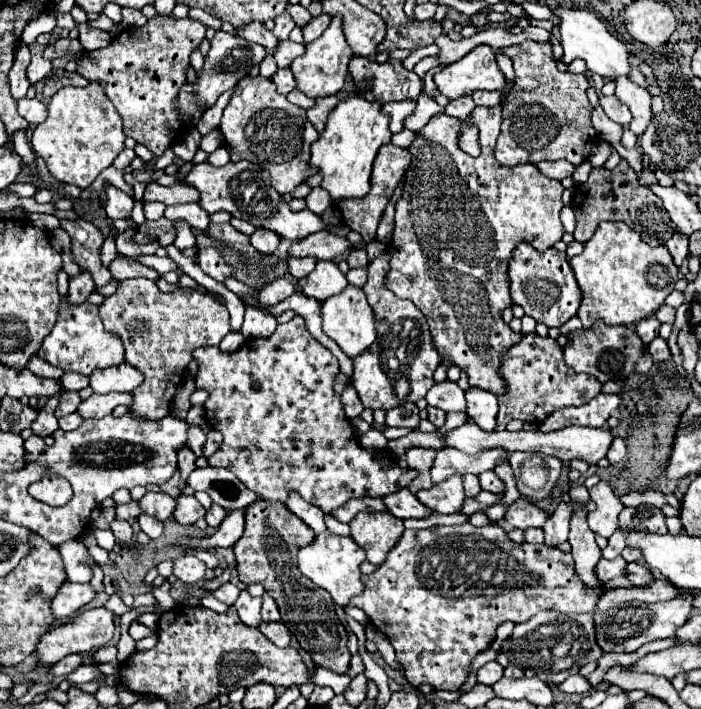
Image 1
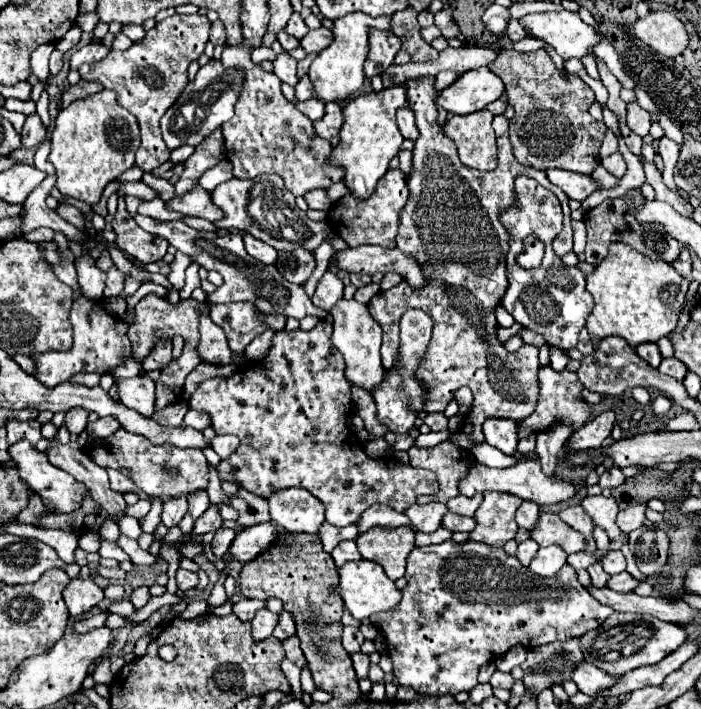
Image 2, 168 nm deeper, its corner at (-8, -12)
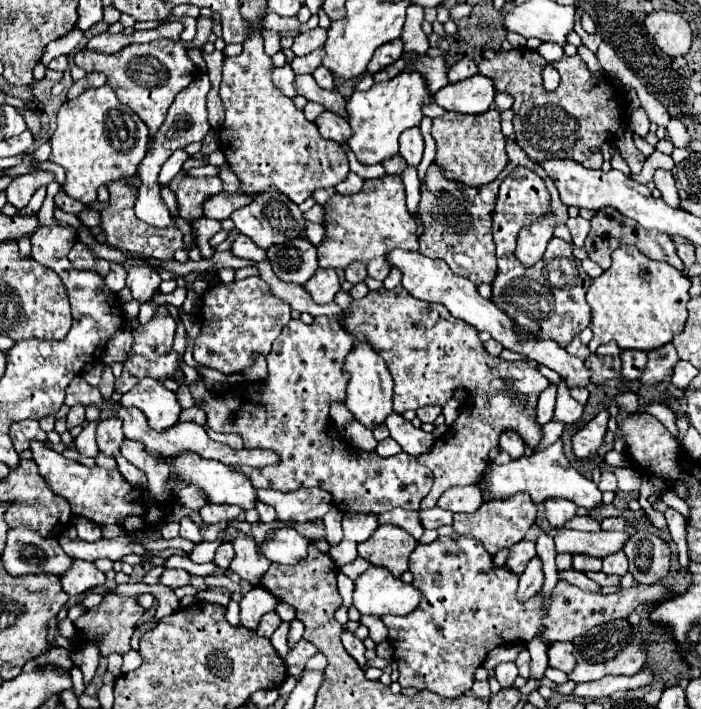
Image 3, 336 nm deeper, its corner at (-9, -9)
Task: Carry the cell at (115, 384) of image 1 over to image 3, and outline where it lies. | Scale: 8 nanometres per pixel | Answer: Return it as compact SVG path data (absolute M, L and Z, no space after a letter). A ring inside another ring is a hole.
M157 379L139 381L129 393L121 397L123 407L137 407L147 415L147 421L153 429L165 431L179 421L181 405L175 399L175 393L165 389Z

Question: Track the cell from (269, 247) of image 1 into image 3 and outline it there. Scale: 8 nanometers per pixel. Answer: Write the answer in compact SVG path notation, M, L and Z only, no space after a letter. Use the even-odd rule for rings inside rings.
M239 235L235 239L235 243L231 245L231 253L235 257L241 257L241 259L251 259L251 261L265 261L267 259L267 251L253 245L253 241L249 241L249 237L245 235Z

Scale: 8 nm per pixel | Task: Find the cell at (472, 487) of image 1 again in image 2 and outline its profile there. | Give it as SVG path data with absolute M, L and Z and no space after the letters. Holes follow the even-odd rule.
M458 494L458 496L454 496L452 500L448 500L448 502L446 502L446 506L448 506L448 510L450 510L450 512L462 514L462 516L474 516L474 512L476 512L476 508L480 506L480 502L482 502L482 496L466 498L466 496Z

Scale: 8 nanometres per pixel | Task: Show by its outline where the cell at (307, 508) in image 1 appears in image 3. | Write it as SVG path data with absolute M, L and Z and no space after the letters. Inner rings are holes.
M255 489L257 499L277 511L281 523L307 523L323 517L331 507L331 495L323 489L297 489L281 493L275 489Z

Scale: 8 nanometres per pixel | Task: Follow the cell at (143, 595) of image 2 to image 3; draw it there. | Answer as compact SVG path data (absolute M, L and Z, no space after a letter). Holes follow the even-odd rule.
M109 593L109 597L105 597L101 605L89 609L89 613L79 617L75 625L77 629L87 631L89 639L105 633L105 639L99 647L101 655L109 653L123 655L131 649L129 639L143 613L145 609L139 605L137 597Z

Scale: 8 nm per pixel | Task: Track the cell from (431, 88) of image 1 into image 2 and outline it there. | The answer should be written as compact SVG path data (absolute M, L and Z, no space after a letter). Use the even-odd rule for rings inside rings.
M440 72L438 76L436 76L436 90L440 92L440 90L444 90L444 88L448 88L452 82L456 82L458 80L458 72Z

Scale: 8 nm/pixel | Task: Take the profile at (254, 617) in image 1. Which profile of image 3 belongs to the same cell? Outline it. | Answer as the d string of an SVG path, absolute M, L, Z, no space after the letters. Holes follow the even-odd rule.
M273 611L273 613L267 613L265 617L261 617L255 633L257 633L259 637L271 637L273 631L275 631L279 625L281 625L281 617Z

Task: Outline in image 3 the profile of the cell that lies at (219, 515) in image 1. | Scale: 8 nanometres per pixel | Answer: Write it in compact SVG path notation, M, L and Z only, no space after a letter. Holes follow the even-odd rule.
M223 543L223 545L219 545L219 549L217 549L217 553L215 553L215 559L213 559L213 561L215 561L219 567L227 569L227 567L229 567L229 563L231 563L231 559L233 559L233 555L235 555L233 545L231 545L231 543Z

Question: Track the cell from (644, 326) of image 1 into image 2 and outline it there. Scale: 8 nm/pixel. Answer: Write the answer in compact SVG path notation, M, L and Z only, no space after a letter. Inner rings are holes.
M640 344L640 346L636 348L636 354L638 354L648 366L652 366L652 368L658 368L660 362L662 362L662 356L660 356L656 344Z

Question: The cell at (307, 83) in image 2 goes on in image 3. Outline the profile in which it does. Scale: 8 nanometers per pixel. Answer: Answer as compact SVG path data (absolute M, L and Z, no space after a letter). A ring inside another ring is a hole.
M317 67L315 71L313 71L313 79L317 81L317 85L321 87L321 89L333 89L335 85L333 85L333 75L329 73L329 69L325 69L325 67Z

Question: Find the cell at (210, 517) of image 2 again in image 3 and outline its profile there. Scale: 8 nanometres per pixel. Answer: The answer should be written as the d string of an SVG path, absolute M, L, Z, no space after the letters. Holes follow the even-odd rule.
M207 503L207 505L199 511L203 523L207 523L207 525L215 525L215 523L233 519L233 517L237 517L239 513L241 513L241 507L237 507L237 505L225 505L225 503L221 503L221 505Z

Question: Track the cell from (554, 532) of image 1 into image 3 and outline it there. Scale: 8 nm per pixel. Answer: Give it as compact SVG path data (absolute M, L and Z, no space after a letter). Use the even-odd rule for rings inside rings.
M535 555L519 579L519 599L525 601L533 597L537 591L541 591L543 581L545 581L545 575L541 569L541 559Z

